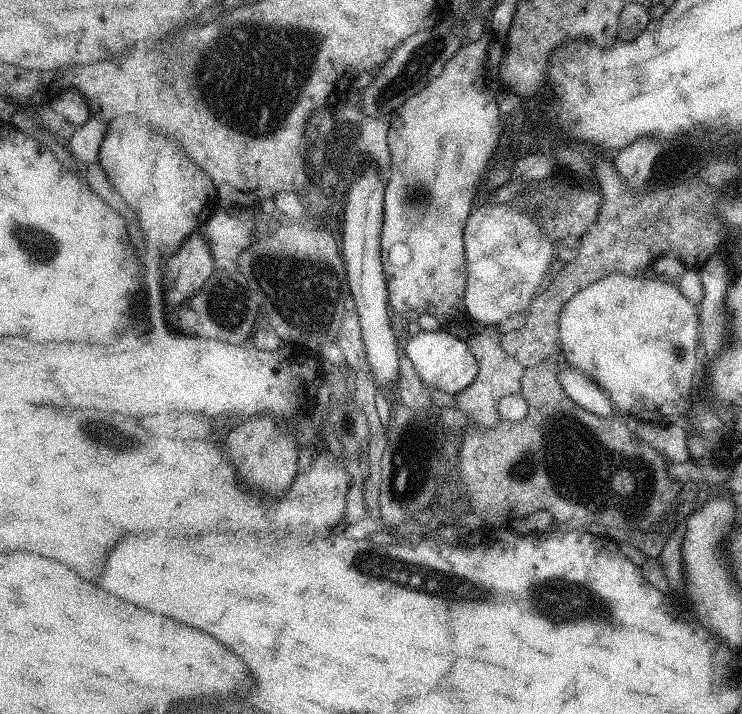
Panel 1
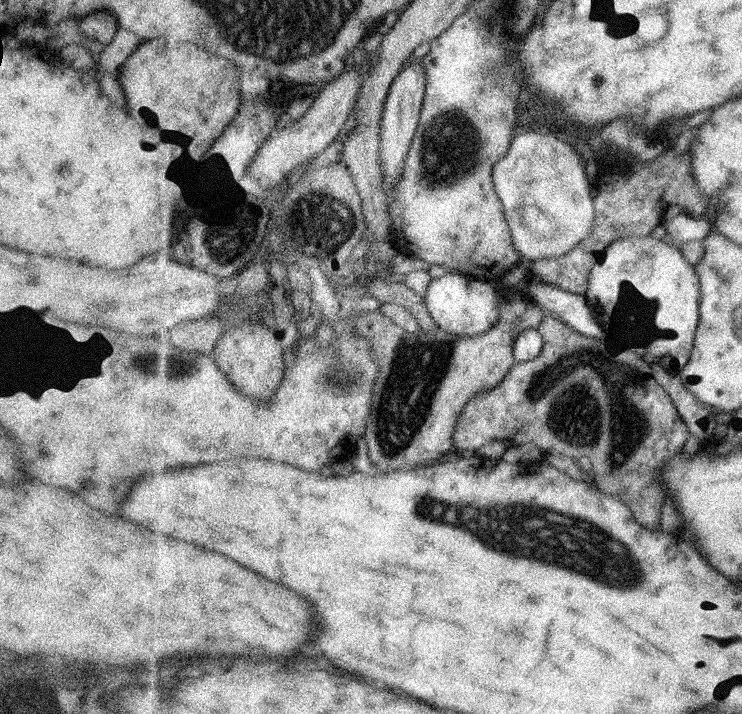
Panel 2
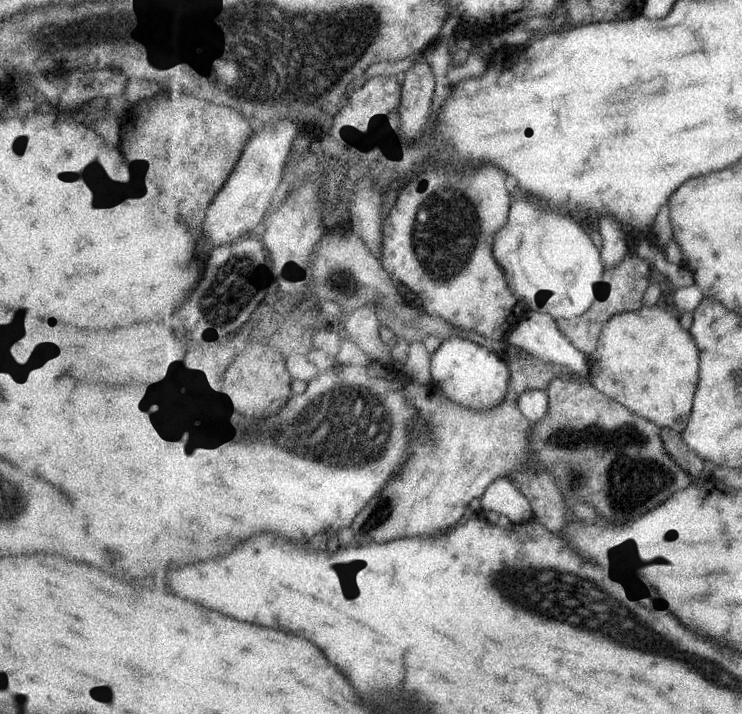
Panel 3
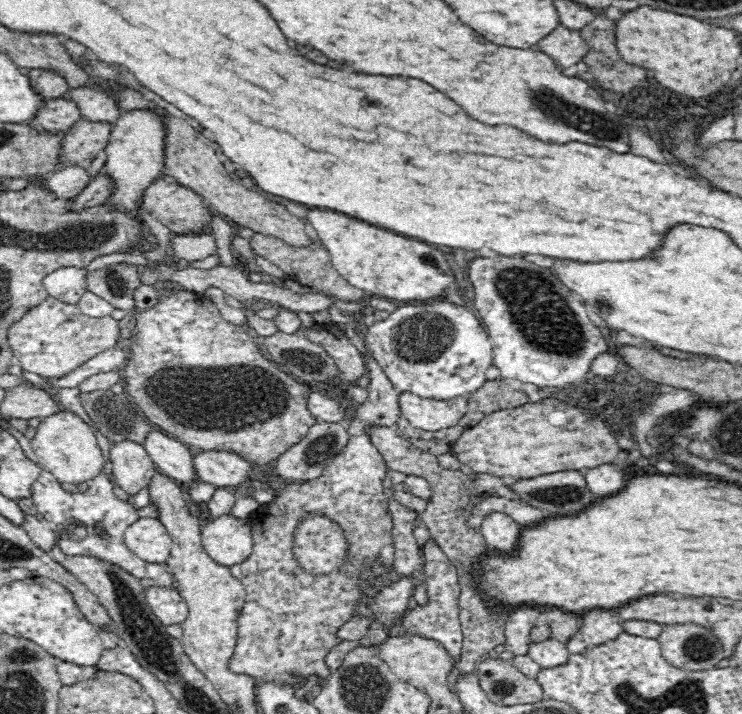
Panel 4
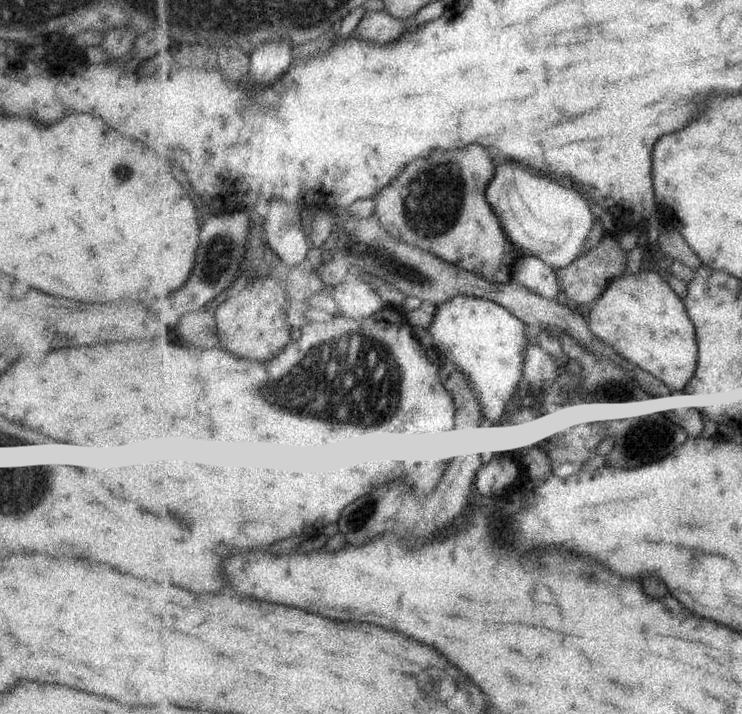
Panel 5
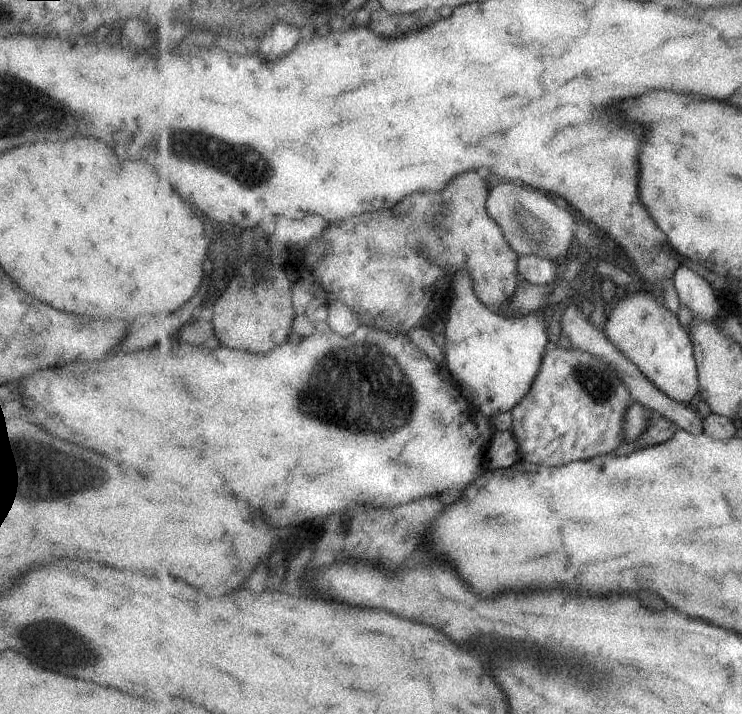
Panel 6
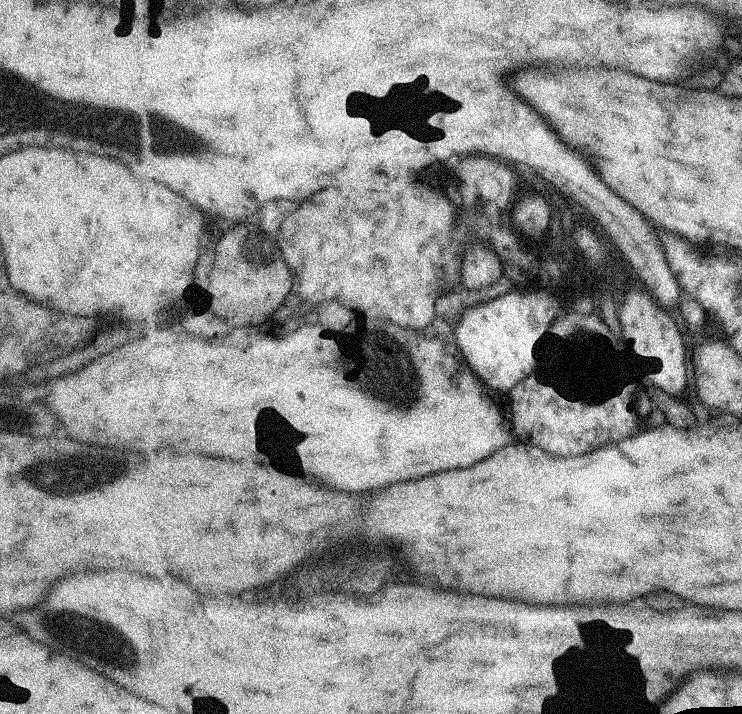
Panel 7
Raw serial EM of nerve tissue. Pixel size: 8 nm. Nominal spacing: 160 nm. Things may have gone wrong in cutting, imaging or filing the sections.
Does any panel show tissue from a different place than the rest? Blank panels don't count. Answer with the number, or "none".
4

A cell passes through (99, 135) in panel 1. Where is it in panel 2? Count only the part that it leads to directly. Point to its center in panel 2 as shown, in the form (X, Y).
(124, 43)

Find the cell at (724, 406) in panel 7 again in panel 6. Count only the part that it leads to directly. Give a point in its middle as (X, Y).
(730, 383)

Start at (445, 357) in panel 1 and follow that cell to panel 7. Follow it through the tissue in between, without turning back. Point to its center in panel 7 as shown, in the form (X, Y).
(501, 343)

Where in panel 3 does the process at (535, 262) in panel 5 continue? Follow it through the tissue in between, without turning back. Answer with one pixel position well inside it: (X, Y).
(538, 333)

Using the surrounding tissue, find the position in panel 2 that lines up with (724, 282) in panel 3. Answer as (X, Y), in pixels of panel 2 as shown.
(722, 219)

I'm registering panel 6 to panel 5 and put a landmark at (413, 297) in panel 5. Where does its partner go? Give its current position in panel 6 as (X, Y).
(414, 313)

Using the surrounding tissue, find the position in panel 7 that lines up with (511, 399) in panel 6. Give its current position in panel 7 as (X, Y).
(514, 378)

